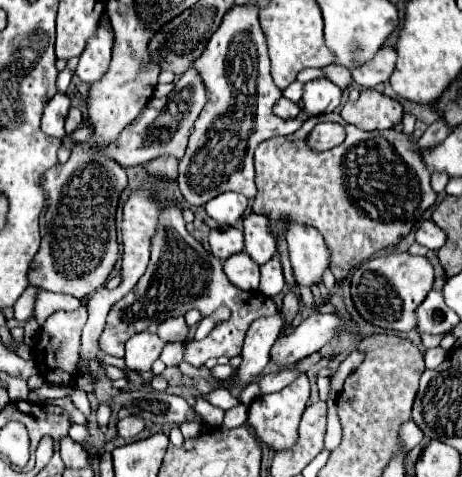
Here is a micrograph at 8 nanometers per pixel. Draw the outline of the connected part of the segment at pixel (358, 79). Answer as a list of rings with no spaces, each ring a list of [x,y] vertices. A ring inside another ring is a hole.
[[[383,47],[377,51],[377,57],[373,57],[373,61],[359,65],[351,73],[353,73],[353,81],[359,87],[375,87],[385,79],[389,79],[393,69],[395,69],[395,49]]]

